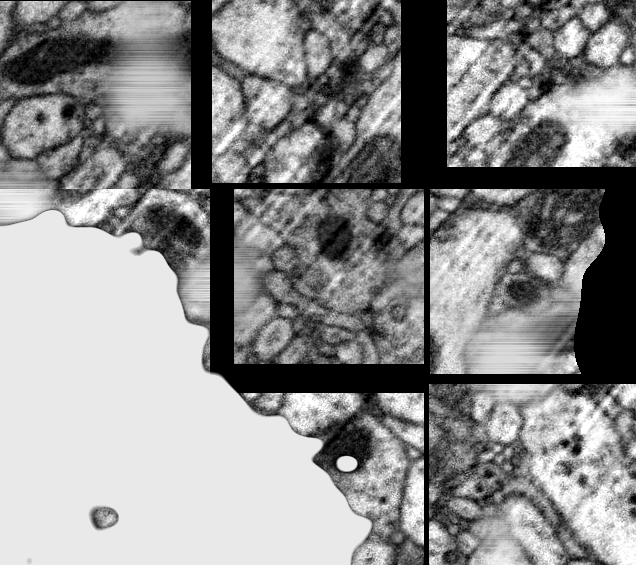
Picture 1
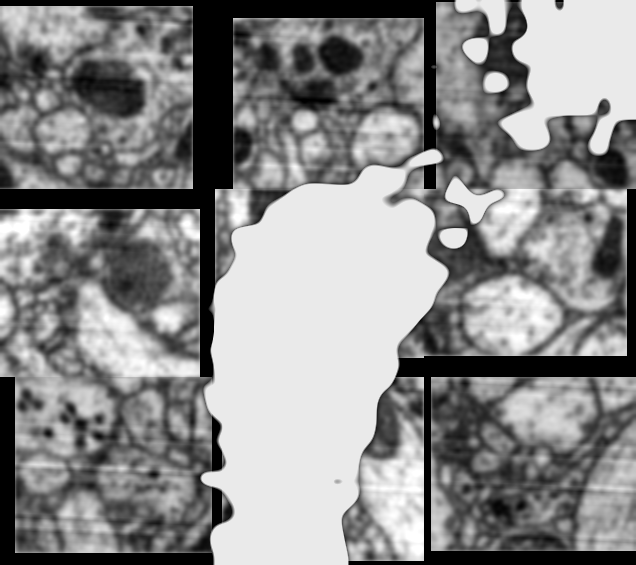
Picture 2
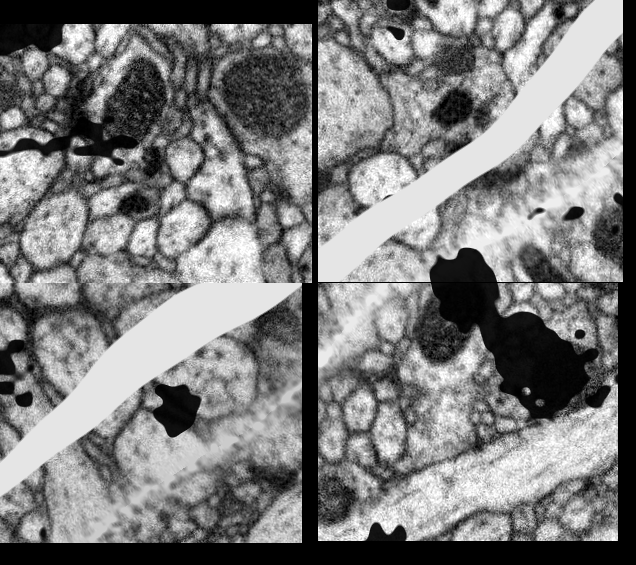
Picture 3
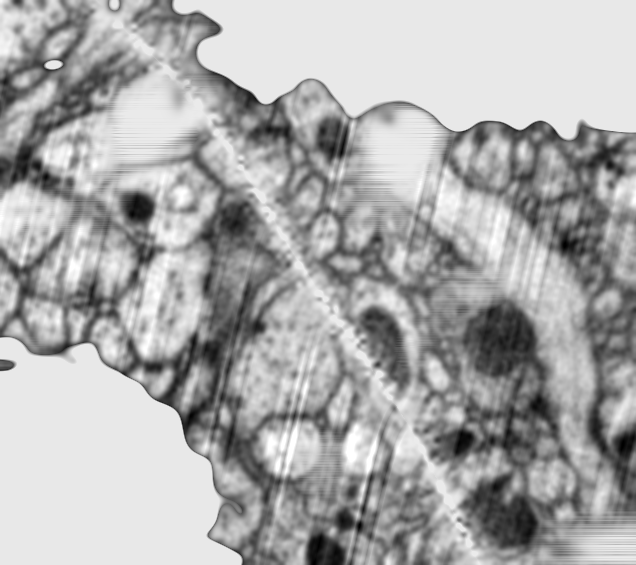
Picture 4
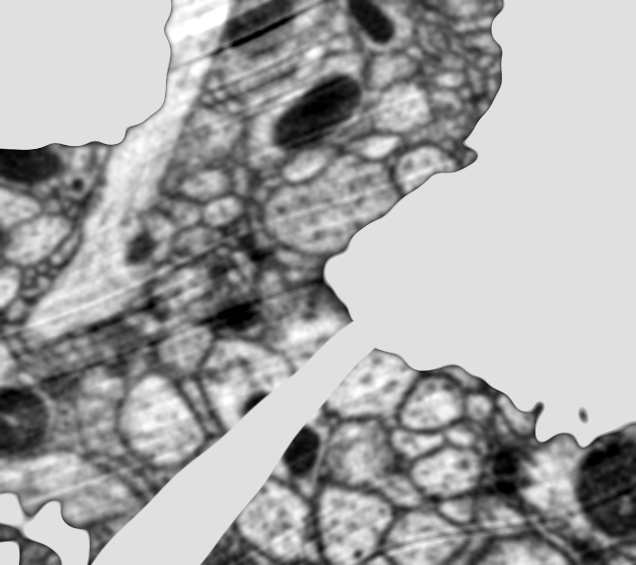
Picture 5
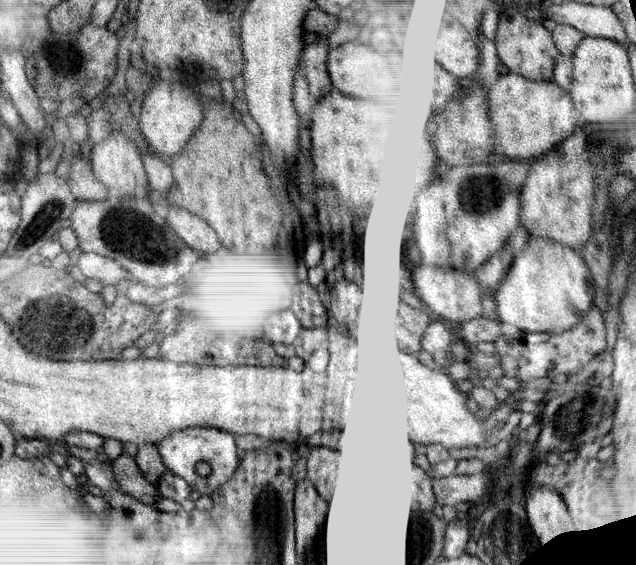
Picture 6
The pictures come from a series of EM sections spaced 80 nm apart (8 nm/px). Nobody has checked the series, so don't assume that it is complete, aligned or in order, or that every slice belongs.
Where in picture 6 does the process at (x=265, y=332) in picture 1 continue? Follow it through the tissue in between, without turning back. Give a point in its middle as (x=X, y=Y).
(x=10, y=26)

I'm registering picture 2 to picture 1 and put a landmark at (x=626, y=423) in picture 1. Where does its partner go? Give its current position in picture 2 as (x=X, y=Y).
(x=57, y=470)

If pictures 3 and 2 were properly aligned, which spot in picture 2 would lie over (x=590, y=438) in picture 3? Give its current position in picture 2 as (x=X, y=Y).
(x=105, y=332)

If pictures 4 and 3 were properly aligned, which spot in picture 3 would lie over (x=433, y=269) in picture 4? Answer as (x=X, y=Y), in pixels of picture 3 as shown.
(x=473, y=417)

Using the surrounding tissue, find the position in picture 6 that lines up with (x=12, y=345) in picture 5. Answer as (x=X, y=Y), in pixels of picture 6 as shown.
(x=503, y=457)

